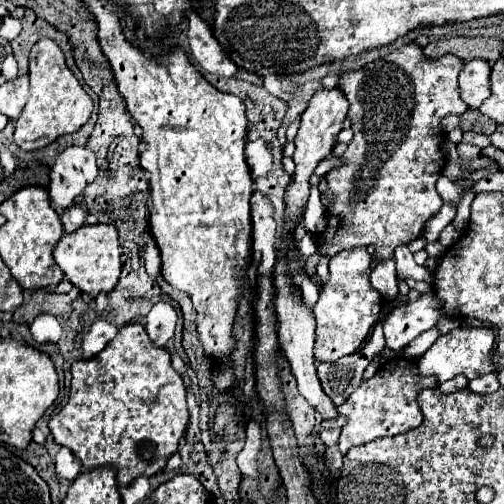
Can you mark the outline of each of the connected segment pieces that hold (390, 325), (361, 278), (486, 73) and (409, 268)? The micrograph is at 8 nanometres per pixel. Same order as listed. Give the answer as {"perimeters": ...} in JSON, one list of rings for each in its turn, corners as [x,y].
{"perimeters":[[[[434,291],[424,293],[414,303],[396,307],[384,321],[386,347],[394,351],[406,347],[420,333],[432,329],[442,317],[442,303],[434,295]]],[[[354,247],[340,251],[330,259],[330,275],[320,287],[320,295],[312,313],[316,317],[316,343],[314,359],[316,361],[338,361],[344,355],[356,353],[366,341],[370,329],[380,319],[382,313],[382,295],[370,285],[372,255],[366,247]]],[[[482,59],[464,63],[460,73],[460,97],[470,109],[478,109],[490,97],[490,65]]],[[[398,245],[394,257],[396,257],[398,275],[400,275],[402,281],[406,281],[408,277],[412,277],[412,279],[416,279],[416,281],[426,281],[426,283],[430,283],[430,285],[434,283],[434,273],[430,273],[430,271],[426,271],[424,267],[416,265],[416,261],[414,261],[408,245]]]]}

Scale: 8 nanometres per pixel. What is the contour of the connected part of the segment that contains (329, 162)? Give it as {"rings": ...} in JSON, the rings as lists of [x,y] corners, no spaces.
{"rings":[[[330,155],[330,157],[326,157],[318,167],[316,167],[316,171],[314,171],[314,175],[318,175],[318,177],[324,177],[330,169],[334,169],[334,167],[340,167],[342,165],[342,159],[340,157],[334,157],[334,155]]]}

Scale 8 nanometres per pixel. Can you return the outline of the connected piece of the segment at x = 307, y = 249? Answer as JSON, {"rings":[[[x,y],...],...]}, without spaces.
{"rings":[[[306,233],[306,235],[300,239],[300,243],[298,243],[298,251],[300,251],[304,257],[310,257],[310,255],[314,253],[314,249],[316,249],[316,237],[314,237],[312,233]]]}

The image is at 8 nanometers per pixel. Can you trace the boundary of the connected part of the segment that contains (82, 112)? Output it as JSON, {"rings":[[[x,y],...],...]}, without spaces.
{"rings":[[[40,39],[30,51],[30,99],[16,121],[14,141],[24,151],[34,151],[50,145],[66,133],[78,131],[92,113],[92,99],[82,89],[74,73],[66,67],[60,47],[52,39]]]}

